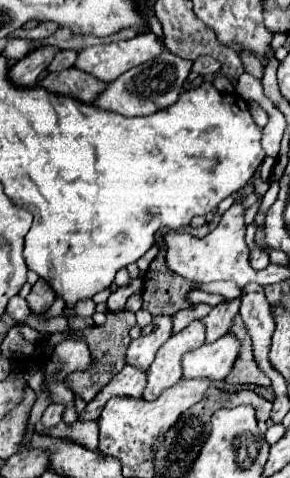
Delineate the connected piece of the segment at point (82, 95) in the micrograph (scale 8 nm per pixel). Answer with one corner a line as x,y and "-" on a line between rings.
67,68
63,72
51,72
37,84
47,88
49,92
71,94
73,98
79,98
81,102
93,102
103,92
103,88
107,88
105,82
101,82
99,78
87,74
79,68

